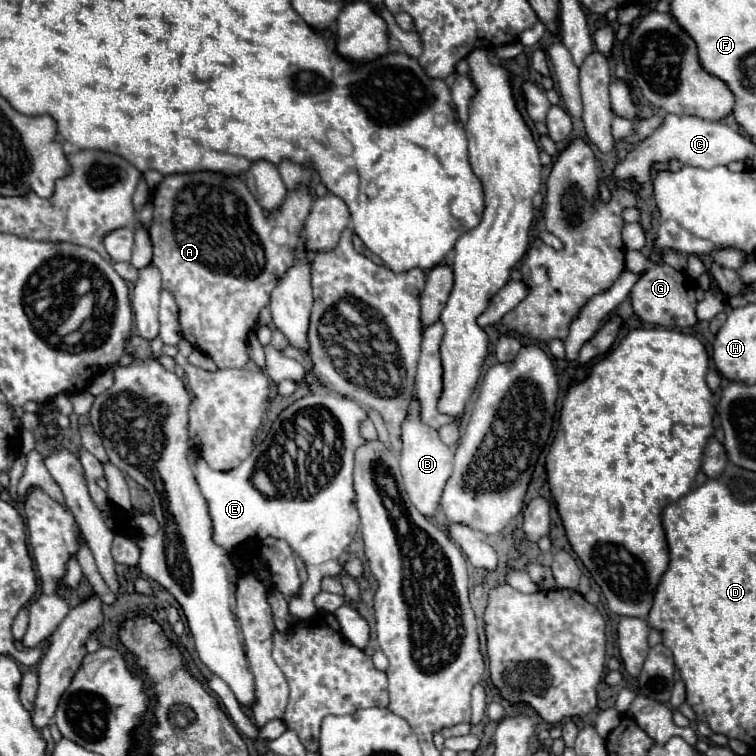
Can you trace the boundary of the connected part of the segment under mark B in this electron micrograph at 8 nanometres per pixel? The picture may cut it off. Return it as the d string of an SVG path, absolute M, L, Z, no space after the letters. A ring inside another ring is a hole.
M413 400L413 406L409 410L409 422L405 422L401 438L403 438L401 474L403 474L405 490L407 490L413 506L423 516L433 518L437 508L439 508L439 500L441 500L445 482L449 480L449 476L453 472L453 450L441 442L437 430L419 422L419 402L417 400Z

